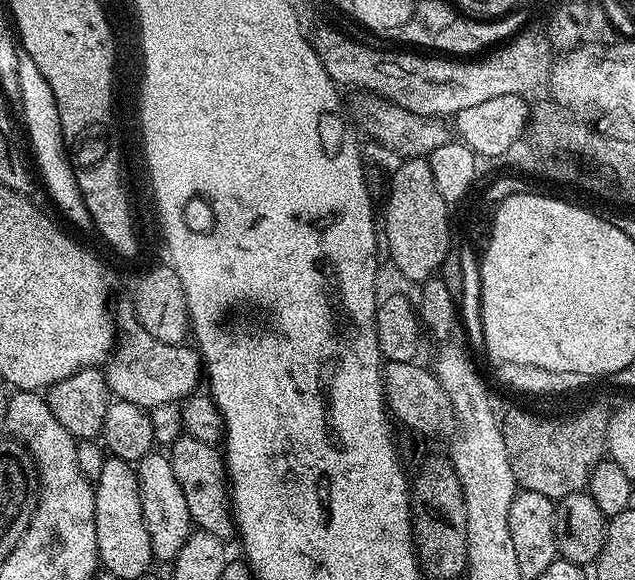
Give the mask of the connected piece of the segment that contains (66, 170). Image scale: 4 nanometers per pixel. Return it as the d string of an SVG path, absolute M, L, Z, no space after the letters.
M18 50L19 61L19 106L25 118L25 131L29 134L29 147L33 150L33 159L37 162L37 171L53 198L53 203L65 214L69 223L74 223L79 230L90 230L93 227L91 213L87 213L87 205L83 201L83 193L79 193L79 185L75 181L73 166L65 149L65 138L59 121L59 107L55 105L55 93L51 93L51 85L47 85L43 73L39 73L35 61L26 51Z

